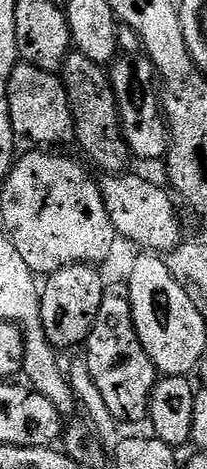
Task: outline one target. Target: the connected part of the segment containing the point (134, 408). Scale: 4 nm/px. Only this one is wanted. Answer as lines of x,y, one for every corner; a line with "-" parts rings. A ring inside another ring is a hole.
129,284
106,285
106,293
96,315
94,332
86,336
85,349
86,369
106,404
105,412
119,423
145,422
150,412
150,396
160,380
160,374
138,338
132,319
-
100,333
102,337
98,337

